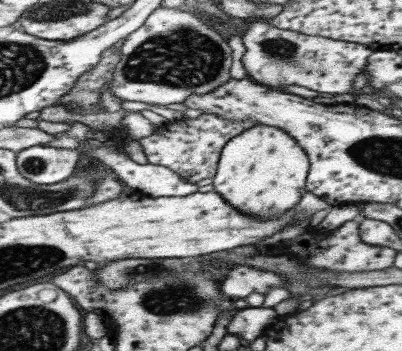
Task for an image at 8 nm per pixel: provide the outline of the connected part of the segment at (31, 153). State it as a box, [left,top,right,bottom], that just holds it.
[16,146,79,184]

